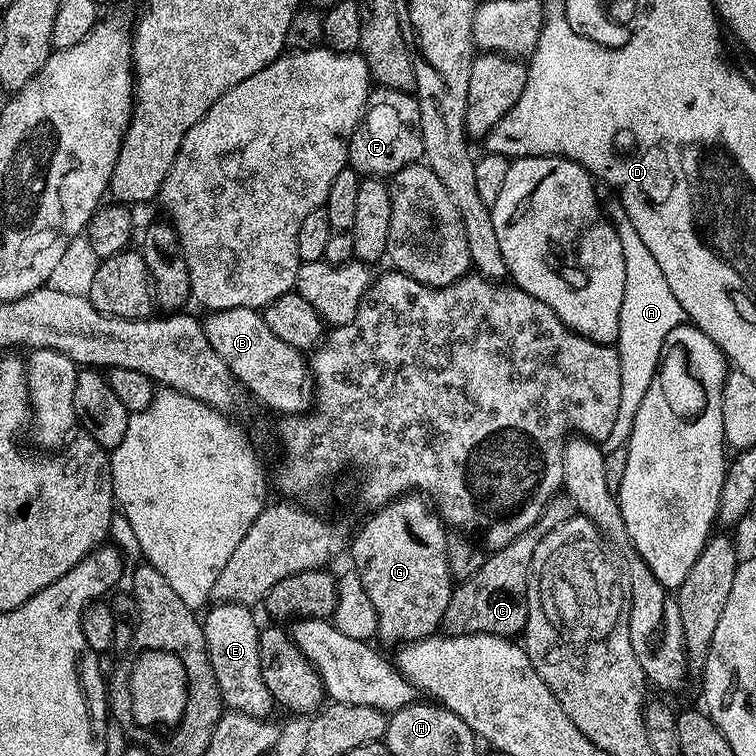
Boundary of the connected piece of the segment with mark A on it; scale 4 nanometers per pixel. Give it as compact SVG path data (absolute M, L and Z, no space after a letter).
M608 194L608 197L603 197L602 207L618 234L618 242L622 242L623 261L626 262L625 293L622 296L621 317L618 318L618 334L614 343L618 362L622 366L622 395L618 419L614 421L610 434L602 441L604 451L609 452L627 445L638 414L638 406L642 406L643 395L646 390L650 390L650 382L660 367L660 355L666 342L666 334L685 323L686 317L682 306L678 306L678 298L670 294L666 274L662 274L654 254L650 254L650 250L646 250L646 242L638 238L638 230L634 230L634 222L630 222L622 202L615 194Z

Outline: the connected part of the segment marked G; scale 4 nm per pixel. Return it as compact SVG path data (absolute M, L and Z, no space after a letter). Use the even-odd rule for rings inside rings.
M405 494L375 509L369 516L372 517L351 537L350 556L352 552L356 559L354 571L358 578L362 578L362 587L374 605L374 614L378 614L376 636L388 644L403 646L427 636L437 635L438 629L444 623L446 606L450 602L454 587L447 560L448 532L439 512L423 495Z

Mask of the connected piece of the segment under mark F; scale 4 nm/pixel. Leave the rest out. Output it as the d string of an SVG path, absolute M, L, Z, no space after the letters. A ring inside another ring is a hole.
M379 86L373 87L368 94L368 107L364 110L360 125L356 127L348 143L348 164L350 167L364 178L390 178L398 170L417 163L423 155L419 100L411 92Z

